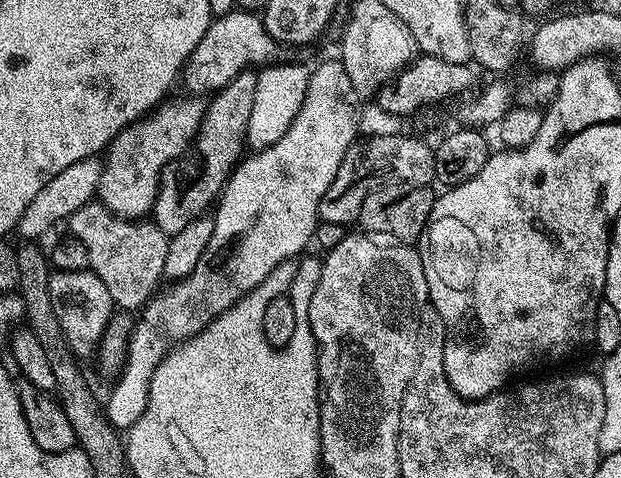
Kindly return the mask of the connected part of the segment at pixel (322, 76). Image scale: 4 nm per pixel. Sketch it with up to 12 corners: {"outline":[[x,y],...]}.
{"outline":[[340,59],[233,170],[185,278],[132,326],[103,405],[143,415],[155,367],[306,252],[358,140]]}

